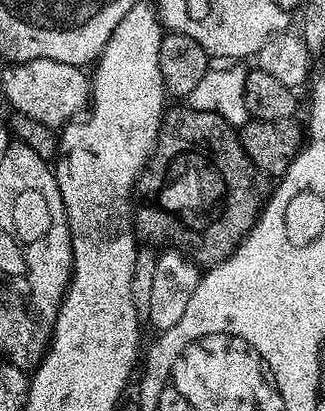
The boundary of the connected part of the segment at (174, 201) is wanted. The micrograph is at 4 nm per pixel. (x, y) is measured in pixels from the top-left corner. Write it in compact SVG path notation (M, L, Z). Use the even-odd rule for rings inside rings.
M183 108L183 110L168 109L159 128L159 141L155 147L155 152L151 155L141 179L142 189L144 186L155 197L155 203L152 206L143 206L140 210L138 207L134 211L133 221L138 237L142 241L144 238L147 242L167 242L163 244L170 244L172 247L182 250L191 261L198 262L200 267L210 268L216 266L219 262L224 262L243 243L243 238L246 237L248 232L255 227L255 222L258 220L259 214L263 211L263 204L269 197L269 182L268 186L267 182L268 179L258 173L255 165L249 160L249 156L239 139L239 130L225 121L220 115L209 111L192 110L190 108Z

